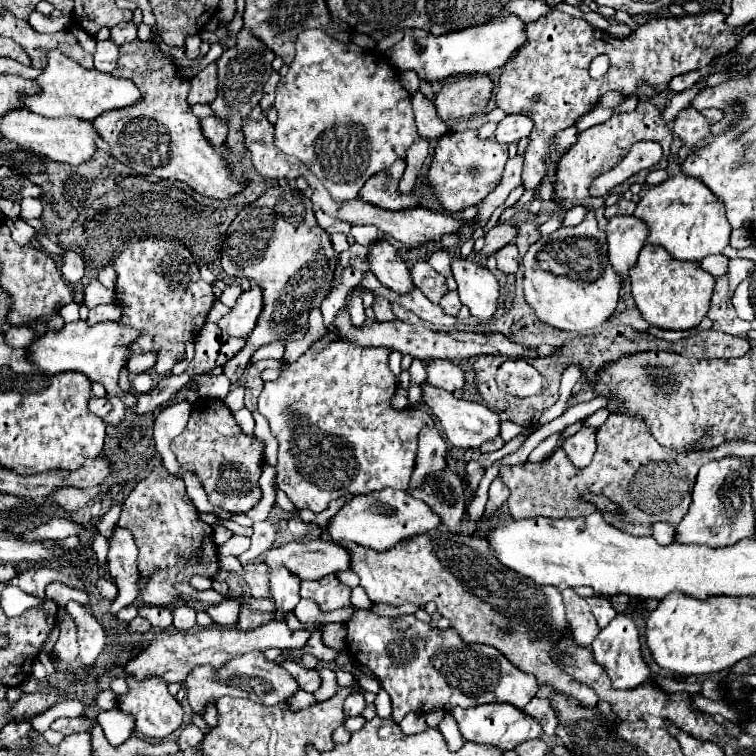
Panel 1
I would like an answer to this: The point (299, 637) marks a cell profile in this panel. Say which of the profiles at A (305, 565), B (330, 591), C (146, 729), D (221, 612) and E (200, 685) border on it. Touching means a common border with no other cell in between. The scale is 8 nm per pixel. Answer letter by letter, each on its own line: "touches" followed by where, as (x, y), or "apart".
A: apart
B: apart
C: touches (147, 676)
D: touches (224, 626)
E: touches (232, 660)

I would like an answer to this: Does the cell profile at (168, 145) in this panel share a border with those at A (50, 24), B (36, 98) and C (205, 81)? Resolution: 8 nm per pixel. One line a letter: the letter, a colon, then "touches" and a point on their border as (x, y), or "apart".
A: apart
B: touches (123, 105)
C: touches (188, 92)

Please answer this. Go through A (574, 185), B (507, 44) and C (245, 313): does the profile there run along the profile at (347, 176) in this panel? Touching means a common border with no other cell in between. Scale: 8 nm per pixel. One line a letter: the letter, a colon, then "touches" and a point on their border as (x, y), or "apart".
A: apart
B: touches (390, 64)
C: apart

